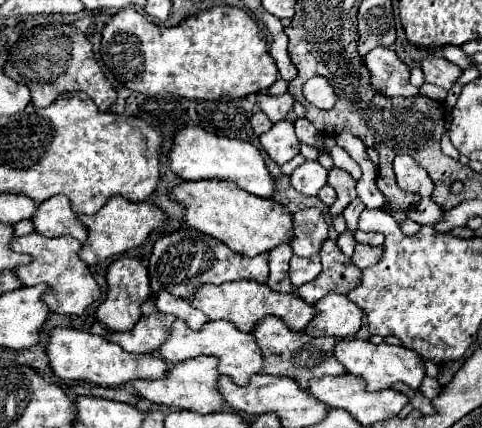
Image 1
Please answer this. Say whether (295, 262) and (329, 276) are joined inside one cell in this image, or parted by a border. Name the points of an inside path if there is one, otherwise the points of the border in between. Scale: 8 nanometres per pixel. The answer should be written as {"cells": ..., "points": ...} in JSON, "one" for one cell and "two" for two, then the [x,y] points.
{"cells":"two","points":[[295,290],[298,287],[305,285],[306,283],[311,283],[314,279],[316,279],[316,277],[318,277],[321,271],[321,257],[319,254]]}

